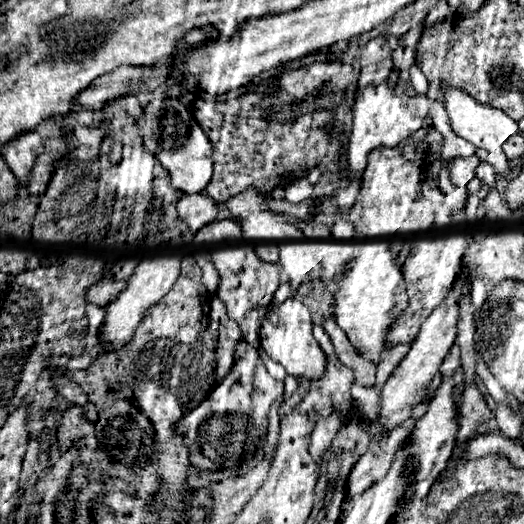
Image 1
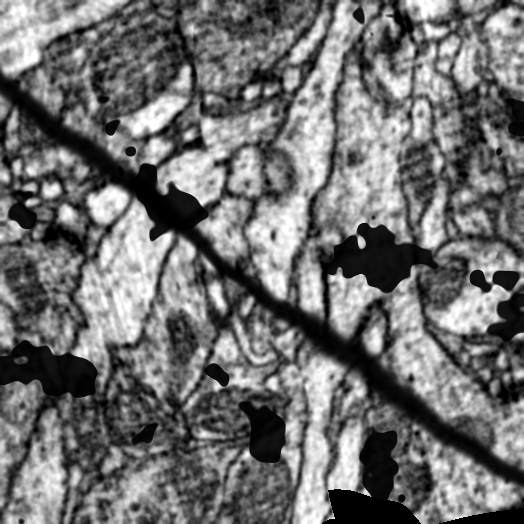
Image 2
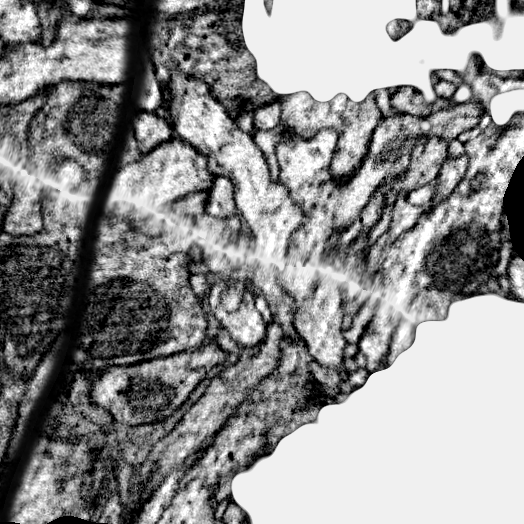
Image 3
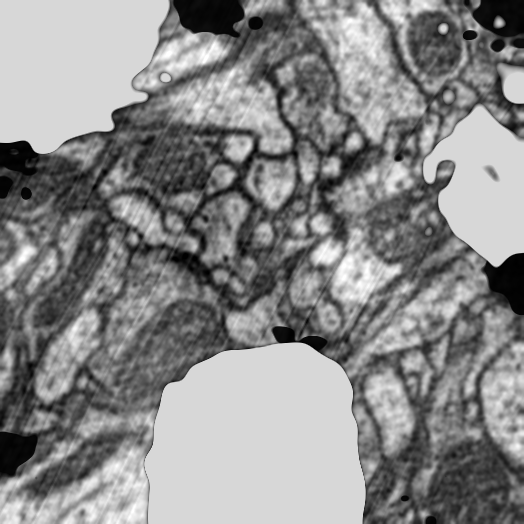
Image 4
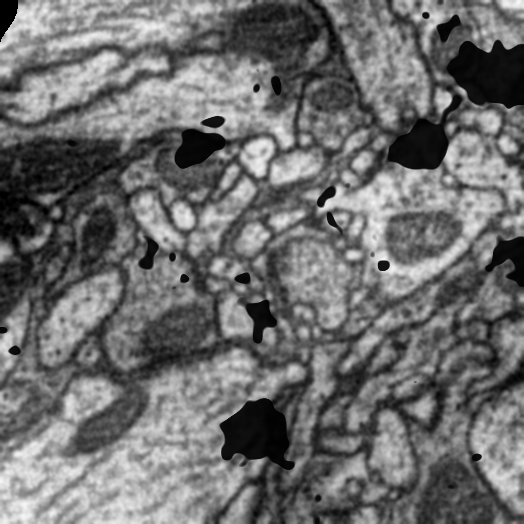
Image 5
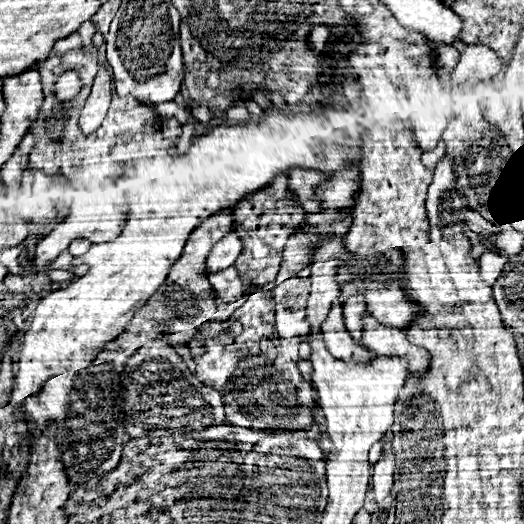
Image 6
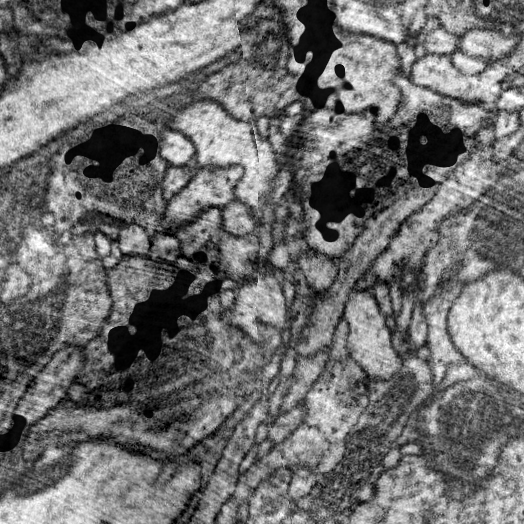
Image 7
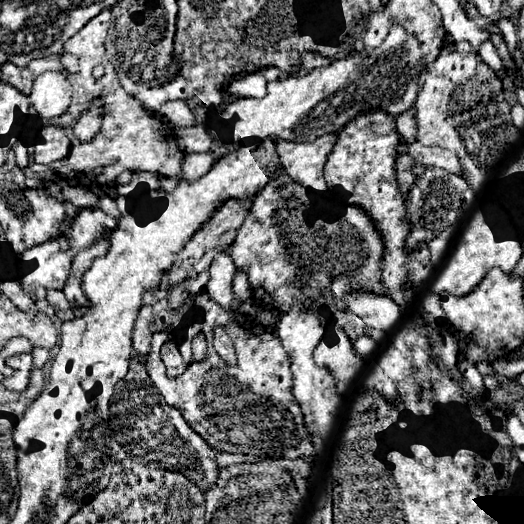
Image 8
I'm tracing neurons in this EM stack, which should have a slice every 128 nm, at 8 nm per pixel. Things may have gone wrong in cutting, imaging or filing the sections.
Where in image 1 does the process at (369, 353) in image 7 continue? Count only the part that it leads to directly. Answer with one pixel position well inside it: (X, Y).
(372, 297)

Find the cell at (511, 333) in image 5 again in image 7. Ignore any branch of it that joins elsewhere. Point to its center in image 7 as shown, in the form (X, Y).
(443, 354)

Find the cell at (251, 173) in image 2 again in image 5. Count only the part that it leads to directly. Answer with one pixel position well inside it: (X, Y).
(253, 237)

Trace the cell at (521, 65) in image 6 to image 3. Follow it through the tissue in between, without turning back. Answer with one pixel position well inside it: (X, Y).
(426, 169)

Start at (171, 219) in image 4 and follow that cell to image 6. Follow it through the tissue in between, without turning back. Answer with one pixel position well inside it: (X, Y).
(100, 215)

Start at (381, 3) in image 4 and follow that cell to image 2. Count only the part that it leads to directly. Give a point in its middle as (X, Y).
(308, 140)

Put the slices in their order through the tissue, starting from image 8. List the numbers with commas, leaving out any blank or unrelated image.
8, 6, 2, 1, 3, 7, 4, 5

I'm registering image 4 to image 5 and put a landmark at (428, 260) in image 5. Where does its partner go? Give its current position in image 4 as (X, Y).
(420, 247)

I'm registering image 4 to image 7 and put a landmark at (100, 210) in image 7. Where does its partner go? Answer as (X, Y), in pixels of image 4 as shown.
(138, 191)

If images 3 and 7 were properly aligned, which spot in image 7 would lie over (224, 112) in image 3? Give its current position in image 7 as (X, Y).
(246, 141)

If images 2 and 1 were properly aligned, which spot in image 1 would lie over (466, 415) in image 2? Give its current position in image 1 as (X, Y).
(512, 489)

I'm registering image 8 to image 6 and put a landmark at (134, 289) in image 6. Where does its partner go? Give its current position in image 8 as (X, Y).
(142, 311)

